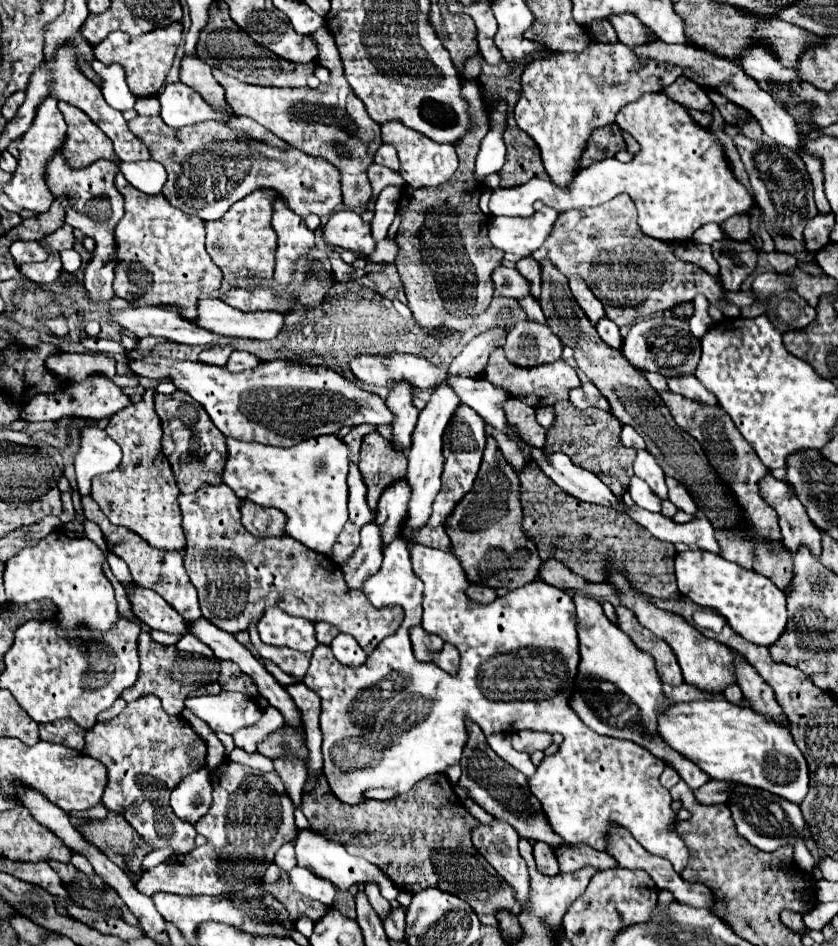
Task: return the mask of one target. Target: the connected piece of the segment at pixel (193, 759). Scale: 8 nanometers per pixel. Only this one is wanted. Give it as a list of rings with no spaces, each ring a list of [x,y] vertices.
[[[141,696],[129,702],[113,720],[97,722],[87,730],[83,754],[103,762],[107,768],[107,786],[101,796],[107,810],[125,816],[135,832],[153,848],[171,846],[177,854],[193,850],[197,836],[193,824],[177,818],[169,806],[169,794],[179,780],[197,768],[205,768],[207,746],[187,720],[169,716],[157,696]]]

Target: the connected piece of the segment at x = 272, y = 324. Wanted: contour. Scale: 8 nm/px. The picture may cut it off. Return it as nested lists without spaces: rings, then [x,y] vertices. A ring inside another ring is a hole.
[[[203,298],[199,300],[197,318],[193,324],[221,334],[221,336],[247,336],[257,340],[275,338],[283,324],[285,316],[277,312],[241,312],[237,308],[229,308],[219,298]]]

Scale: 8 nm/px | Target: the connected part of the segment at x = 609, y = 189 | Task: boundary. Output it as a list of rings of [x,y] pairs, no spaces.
[[[655,92],[651,96],[641,96],[633,104],[621,108],[615,122],[619,124],[621,130],[629,132],[639,142],[641,152],[635,154],[635,158],[629,164],[619,160],[601,160],[585,168],[585,204],[599,206],[609,202],[617,194],[625,192],[631,196],[631,200],[639,210],[641,230],[647,236],[665,242],[691,240],[693,232],[703,224],[707,222],[719,224],[735,214],[747,214],[751,210],[753,200],[745,190],[745,186],[735,178],[723,146],[707,130],[703,130],[691,120],[685,106],[673,102],[663,92]]]

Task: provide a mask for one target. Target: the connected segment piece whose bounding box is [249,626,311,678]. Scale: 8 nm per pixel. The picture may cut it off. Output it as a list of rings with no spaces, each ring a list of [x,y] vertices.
[[[255,626],[249,628],[249,636],[251,636],[251,644],[255,646],[255,650],[259,652],[259,656],[263,660],[275,662],[283,672],[287,672],[291,676],[297,676],[297,678],[305,676],[305,672],[309,668],[311,654],[303,654],[303,652],[297,652],[297,650],[291,650],[291,648],[279,648],[279,646],[263,644],[259,640],[259,634],[257,634]]]

